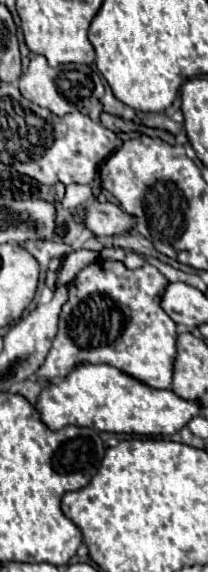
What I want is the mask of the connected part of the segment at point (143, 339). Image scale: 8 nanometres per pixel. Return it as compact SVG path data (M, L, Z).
M97 260L83 268L69 284L69 300L59 316L59 332L37 374L59 380L83 362L109 364L151 388L169 390L177 336L175 322L159 306L159 294L165 286L167 280L151 264L129 270L123 262Z

